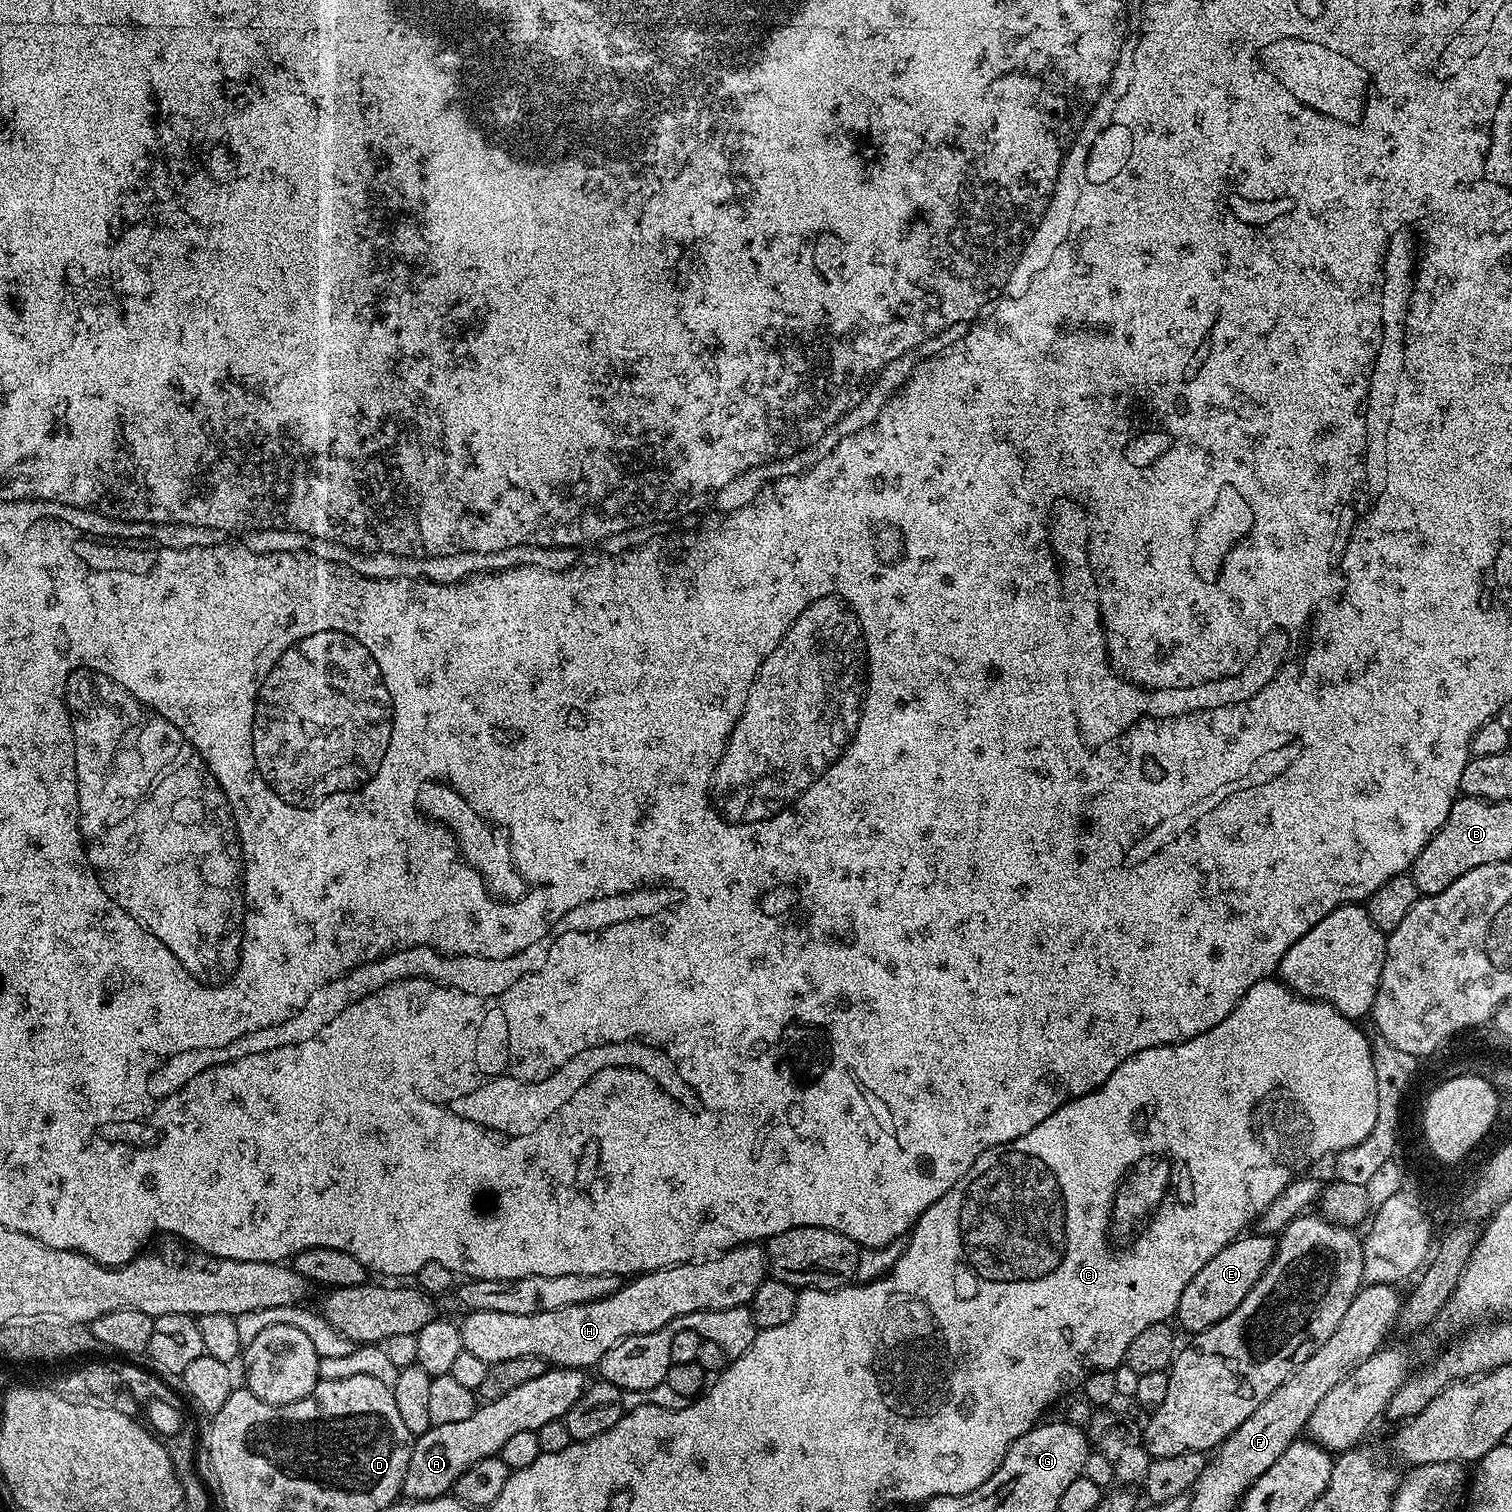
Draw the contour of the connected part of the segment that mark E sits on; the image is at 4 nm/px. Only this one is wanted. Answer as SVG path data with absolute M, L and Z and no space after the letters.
M1241 1235L1239 1240L1234 1240L1222 1250L1218 1250L1218 1254L1214 1254L1214 1258L1210 1258L1210 1262L1206 1262L1206 1266L1202 1266L1198 1274L1194 1274L1190 1286L1182 1290L1182 1298L1176 1307L1178 1321L1180 1320L1181 1326L1188 1334L1201 1332L1222 1322L1226 1314L1242 1306L1242 1298L1246 1298L1250 1290L1254 1290L1262 1274L1272 1265L1276 1245L1277 1241L1271 1236Z

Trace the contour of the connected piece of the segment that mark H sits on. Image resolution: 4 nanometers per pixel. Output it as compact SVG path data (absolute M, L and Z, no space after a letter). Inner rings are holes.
M753 1242L750 1244L740 1244L737 1248L731 1248L728 1252L719 1253L718 1258L705 1258L690 1264L676 1264L672 1268L660 1268L657 1272L646 1272L637 1274L627 1282L621 1283L617 1292L610 1294L606 1298L598 1298L594 1302L586 1302L578 1306L562 1306L562 1310L554 1310L546 1314L498 1314L494 1310L478 1310L477 1312L469 1312L463 1319L459 1321L460 1333L462 1334L462 1346L464 1351L482 1358L482 1362L488 1365L497 1364L498 1362L506 1362L510 1358L526 1358L527 1356L536 1356L539 1360L547 1362L552 1366L562 1368L578 1368L588 1370L588 1367L599 1365L601 1358L606 1354L606 1350L610 1350L614 1346L618 1346L618 1342L622 1342L631 1336L638 1334L650 1334L654 1330L662 1330L662 1326L667 1324L675 1325L678 1318L682 1318L686 1314L694 1314L695 1312L721 1312L727 1308L743 1308L751 1305L754 1298L754 1290L758 1290L758 1286L762 1286L762 1282L769 1275L768 1271L768 1254L767 1251L759 1243Z

